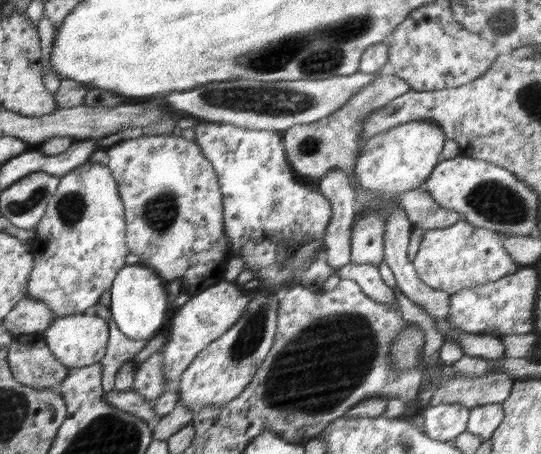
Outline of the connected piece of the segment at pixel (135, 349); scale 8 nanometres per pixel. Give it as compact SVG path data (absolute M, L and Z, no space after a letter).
M107 320L111 331L107 340L105 355L101 358L103 374L101 386L103 392L107 393L114 389L115 377L125 362L133 360L135 355L143 349L143 342L127 337L112 320Z

